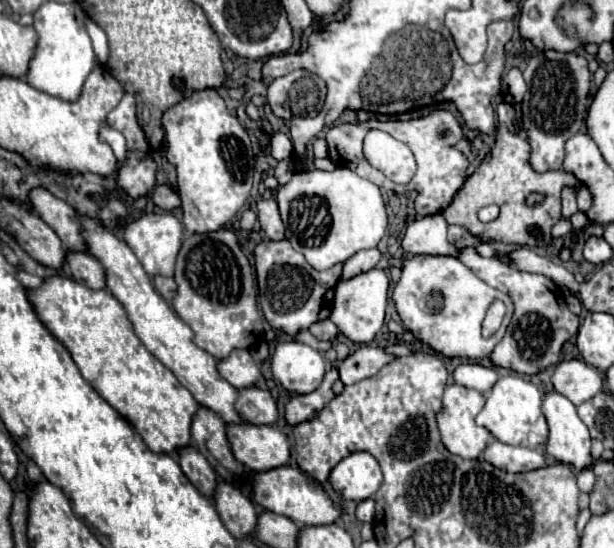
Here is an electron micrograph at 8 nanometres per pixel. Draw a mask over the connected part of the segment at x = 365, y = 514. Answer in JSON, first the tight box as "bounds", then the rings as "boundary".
{"bounds":[357,499,375,521],"boundary":[[[365,499],[357,505],[357,519],[359,521],[373,521],[375,515],[375,501],[373,499]]]}

